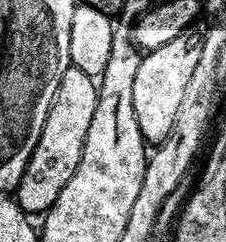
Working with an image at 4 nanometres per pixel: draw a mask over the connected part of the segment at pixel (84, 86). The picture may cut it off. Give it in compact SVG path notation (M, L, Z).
M69 65L60 78L60 87L56 87L56 95L52 95L52 107L48 107L44 131L40 131L40 139L36 139L36 147L28 159L28 167L24 167L24 175L16 190L17 203L27 215L46 214L56 203L56 199L60 199L60 191L68 187L68 179L76 175L97 98L95 78L84 75L80 67Z

